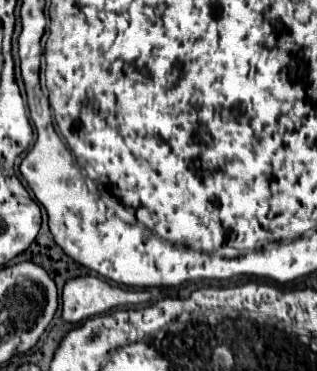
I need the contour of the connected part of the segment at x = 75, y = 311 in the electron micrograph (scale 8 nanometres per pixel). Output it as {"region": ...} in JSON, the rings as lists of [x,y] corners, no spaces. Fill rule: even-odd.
{"region":[[[84,275],[70,279],[62,289],[62,319],[80,323],[120,305],[138,305],[150,299],[148,289],[110,285],[106,279]]]}

